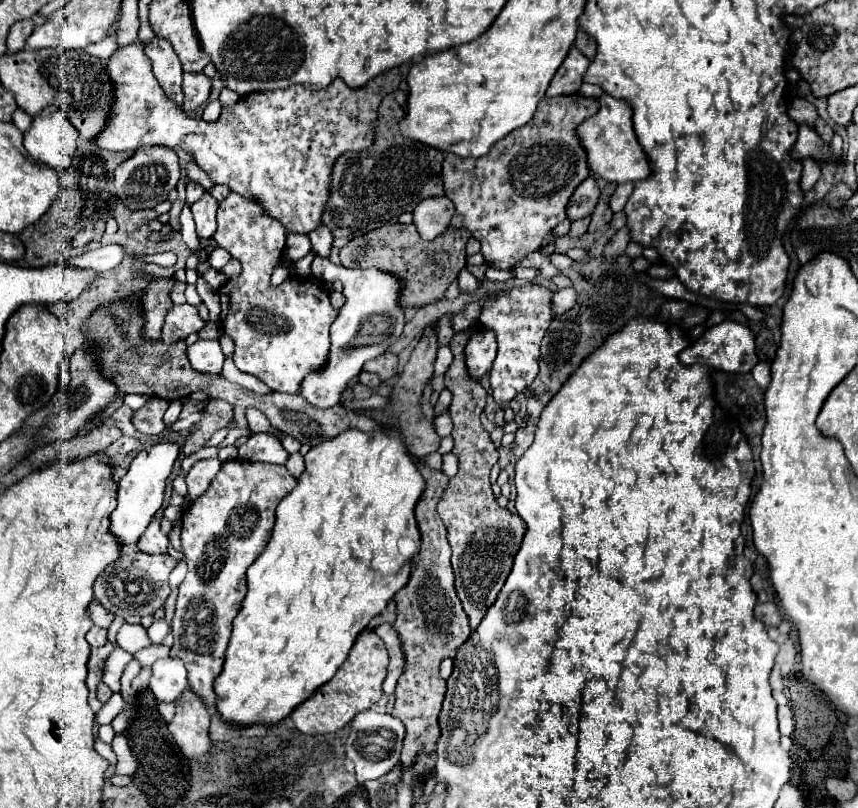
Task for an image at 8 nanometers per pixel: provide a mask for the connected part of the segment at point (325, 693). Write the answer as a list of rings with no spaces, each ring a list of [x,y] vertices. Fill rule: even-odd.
[[[363,630],[357,636],[347,660],[341,664],[337,674],[291,712],[289,718],[293,720],[295,728],[303,734],[331,734],[341,730],[359,712],[367,710],[371,704],[375,704],[383,696],[381,684],[385,678],[387,660],[389,658],[387,658],[383,640],[373,630]]]

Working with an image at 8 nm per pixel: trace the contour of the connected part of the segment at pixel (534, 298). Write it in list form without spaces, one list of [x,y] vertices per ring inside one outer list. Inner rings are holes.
[[[523,286],[523,288],[511,288],[507,292],[499,292],[495,298],[491,298],[483,310],[479,320],[485,326],[493,326],[493,332],[497,336],[497,358],[491,366],[491,388],[493,388],[493,398],[497,404],[507,404],[513,400],[519,392],[531,386],[539,372],[539,344],[545,334],[545,330],[551,324],[551,296],[543,286]]]

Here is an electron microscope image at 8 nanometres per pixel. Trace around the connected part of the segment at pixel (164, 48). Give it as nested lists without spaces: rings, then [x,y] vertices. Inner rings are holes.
[[[155,38],[153,42],[145,44],[145,52],[153,62],[153,74],[159,80],[165,94],[181,106],[183,92],[181,92],[181,62],[171,48],[171,44],[163,38]]]

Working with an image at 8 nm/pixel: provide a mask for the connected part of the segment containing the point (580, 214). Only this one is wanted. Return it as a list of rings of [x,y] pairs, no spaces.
[[[589,176],[587,180],[583,180],[577,186],[575,194],[571,196],[571,202],[567,204],[567,218],[571,222],[575,222],[575,220],[591,216],[597,206],[597,200],[599,200],[599,186],[597,186],[595,178]]]

